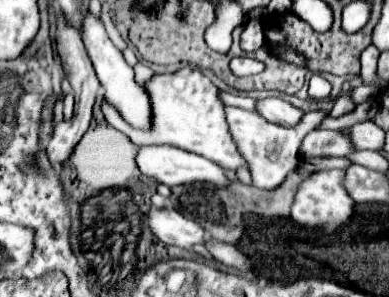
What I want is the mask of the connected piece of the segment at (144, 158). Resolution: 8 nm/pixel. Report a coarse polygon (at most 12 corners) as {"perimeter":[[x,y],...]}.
{"perimeter":[[171,145],[141,147],[143,175],[169,187],[211,183],[229,189],[225,171]]}

